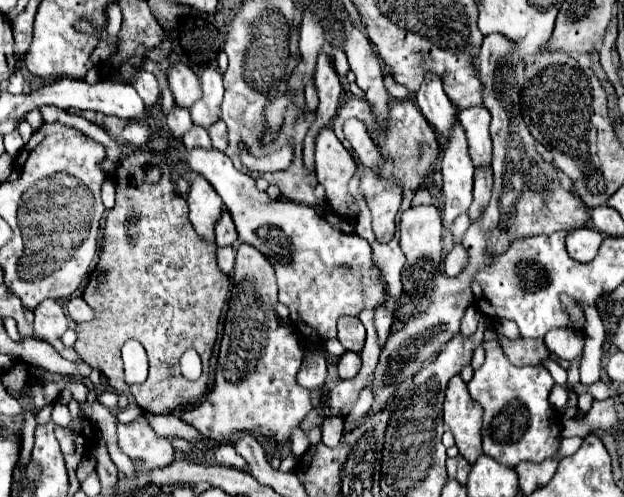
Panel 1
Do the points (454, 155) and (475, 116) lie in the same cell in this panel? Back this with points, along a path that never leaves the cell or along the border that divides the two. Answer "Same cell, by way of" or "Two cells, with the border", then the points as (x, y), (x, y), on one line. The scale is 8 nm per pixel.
Two cells, with the border (457, 118), (461, 121), (461, 124), (465, 129), (467, 140), (469, 141), (469, 154), (471, 155), (473, 164), (476, 167)

